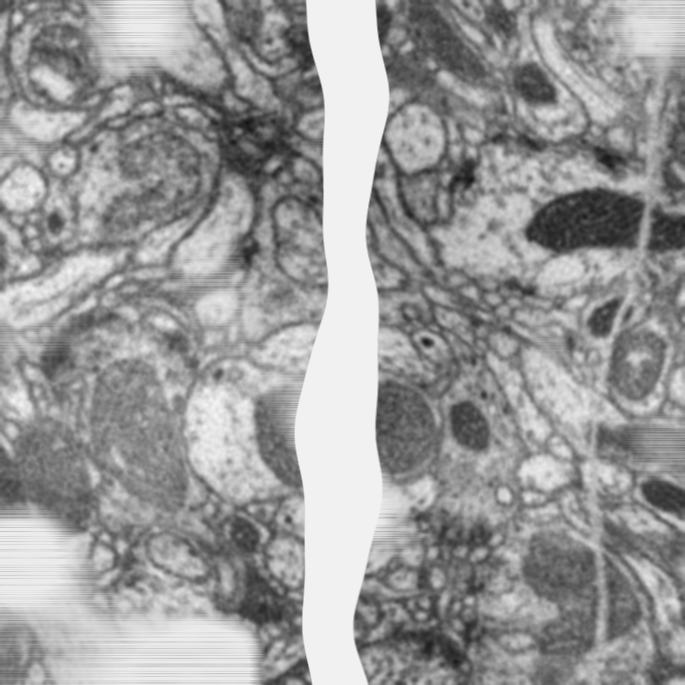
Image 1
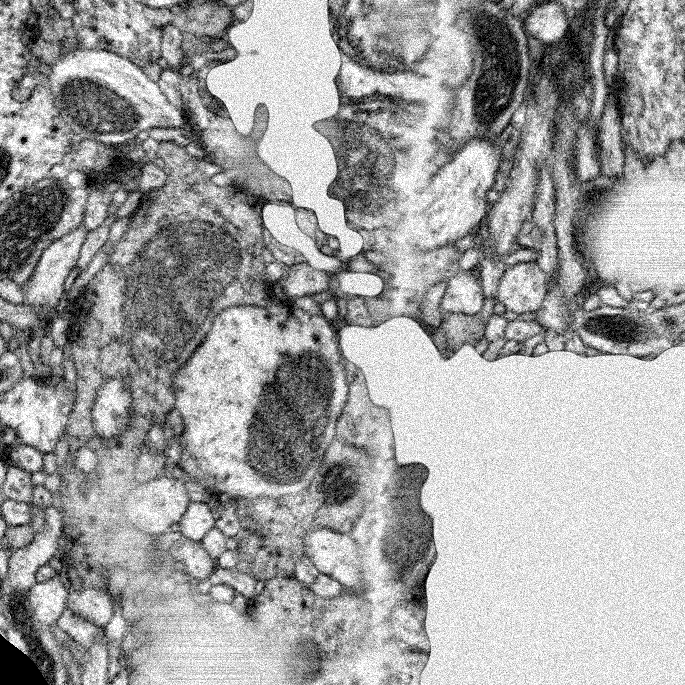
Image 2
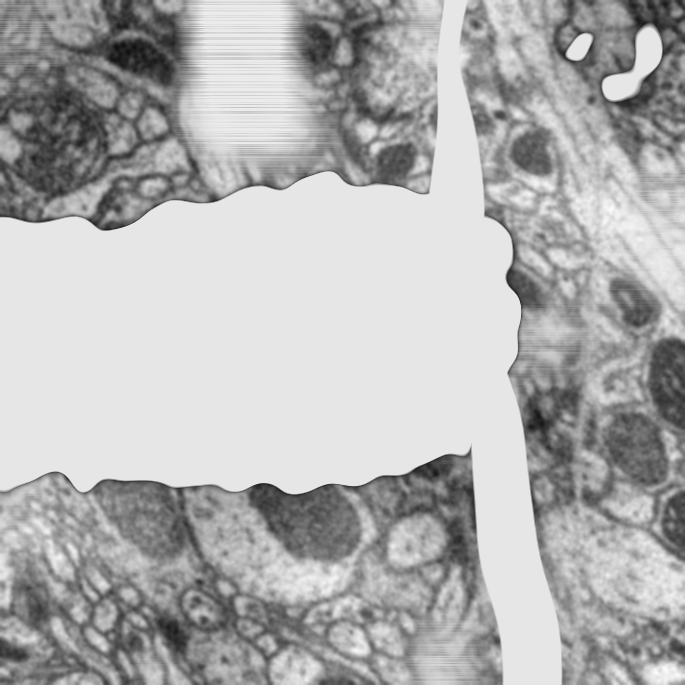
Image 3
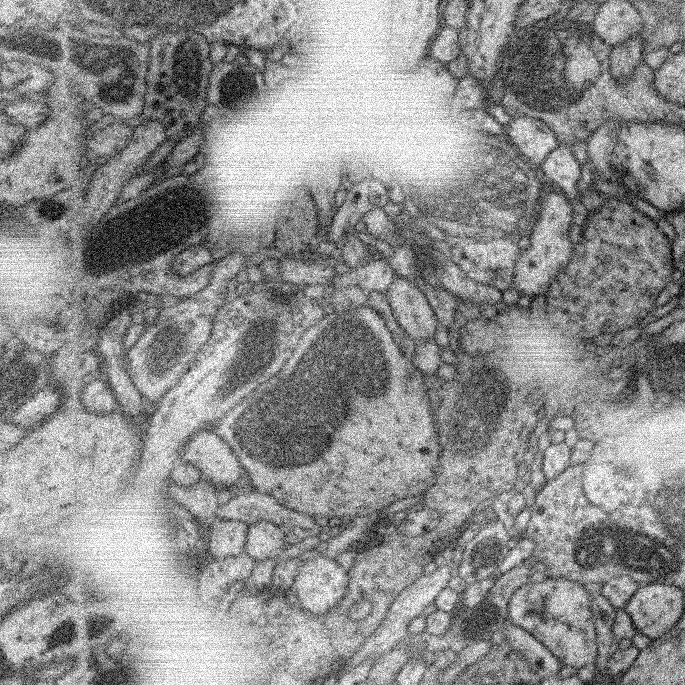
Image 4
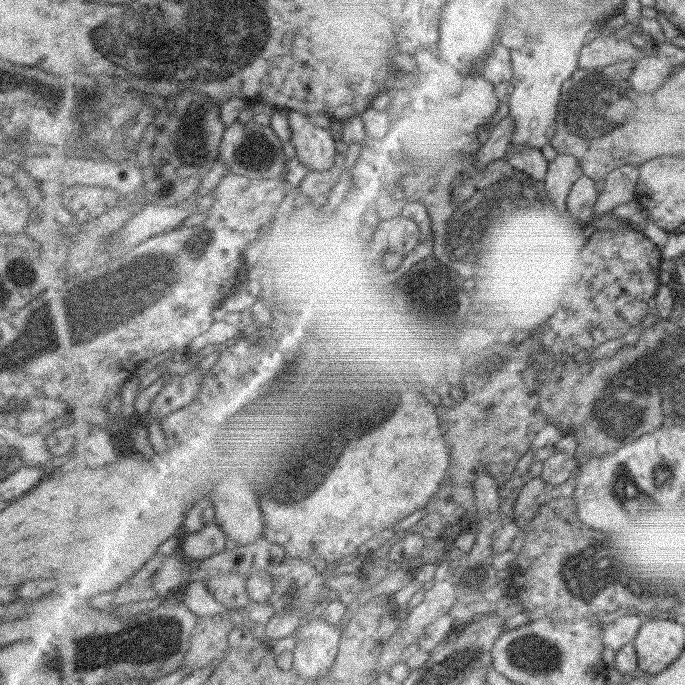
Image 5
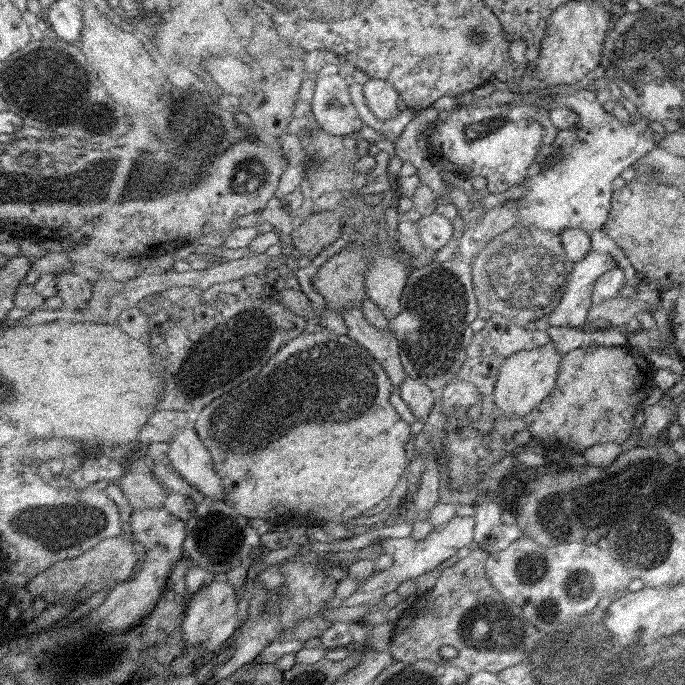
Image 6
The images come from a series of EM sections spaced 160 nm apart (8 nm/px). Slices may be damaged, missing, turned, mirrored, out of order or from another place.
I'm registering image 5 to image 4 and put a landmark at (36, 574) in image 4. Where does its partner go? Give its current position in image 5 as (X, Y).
(14, 620)

